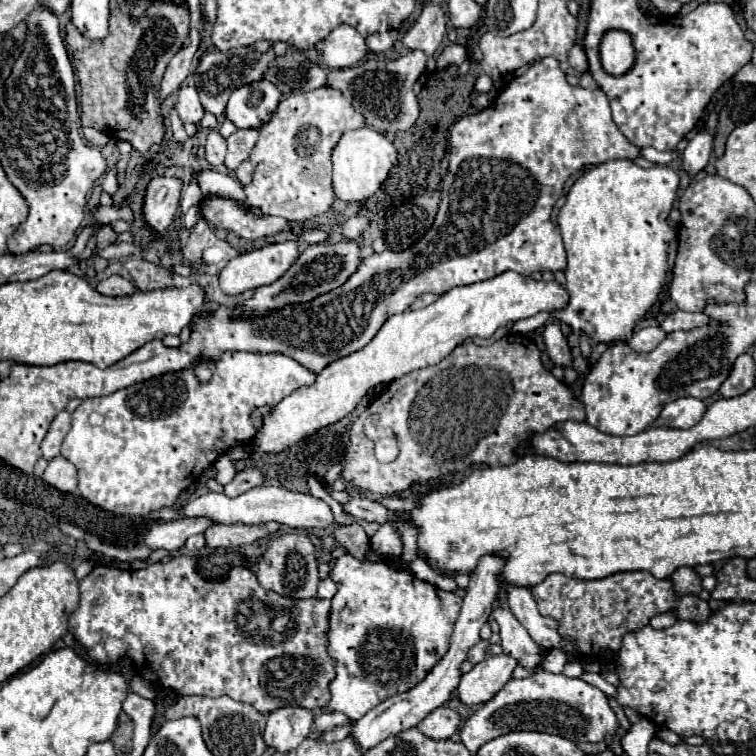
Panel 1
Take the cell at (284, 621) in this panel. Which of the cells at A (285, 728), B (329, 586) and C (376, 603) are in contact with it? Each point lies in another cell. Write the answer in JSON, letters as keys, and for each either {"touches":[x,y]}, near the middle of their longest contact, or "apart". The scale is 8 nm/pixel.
{"A":{"touches":[292,705]},"B":{"touches":[322,598]},"C":{"touches":[329,656]}}

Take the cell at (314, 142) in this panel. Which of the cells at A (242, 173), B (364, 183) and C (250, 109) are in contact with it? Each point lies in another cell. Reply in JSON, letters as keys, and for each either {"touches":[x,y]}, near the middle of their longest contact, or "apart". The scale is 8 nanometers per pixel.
{"A":{"touches":[253,172]},"B":{"touches":[331,153]},"C":{"touches":[272,114]}}

